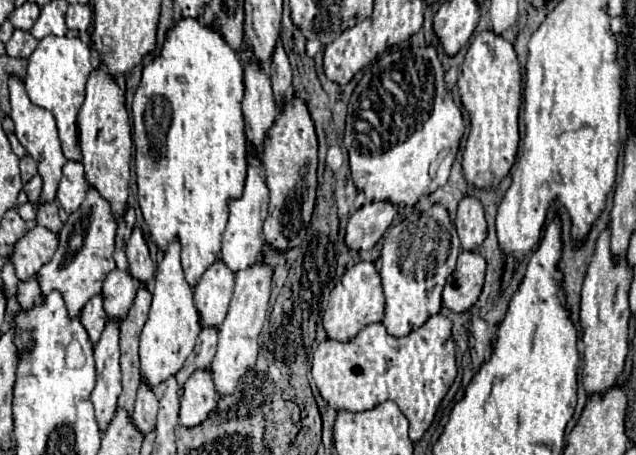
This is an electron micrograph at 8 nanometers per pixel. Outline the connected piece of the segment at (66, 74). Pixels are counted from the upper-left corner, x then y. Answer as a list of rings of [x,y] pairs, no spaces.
[[[49,35],[39,41],[37,49],[29,57],[27,77],[25,77],[25,91],[31,103],[47,109],[57,119],[59,139],[63,147],[63,155],[71,161],[81,159],[81,149],[77,143],[77,115],[79,107],[85,101],[85,83],[93,71],[91,61],[91,47],[83,43],[79,37],[55,37]]]

